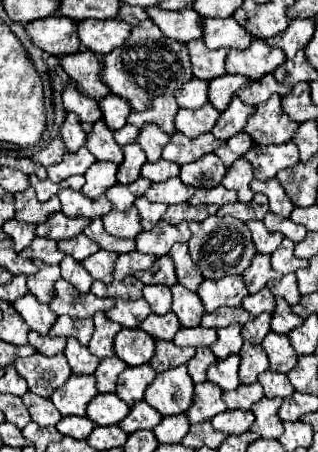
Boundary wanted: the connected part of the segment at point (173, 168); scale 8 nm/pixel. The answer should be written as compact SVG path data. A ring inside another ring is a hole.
M160 159L156 163L146 163L142 167L142 177L150 179L152 183L158 183L158 181L166 181L170 177L178 177L178 171L180 171L180 167L176 163Z

